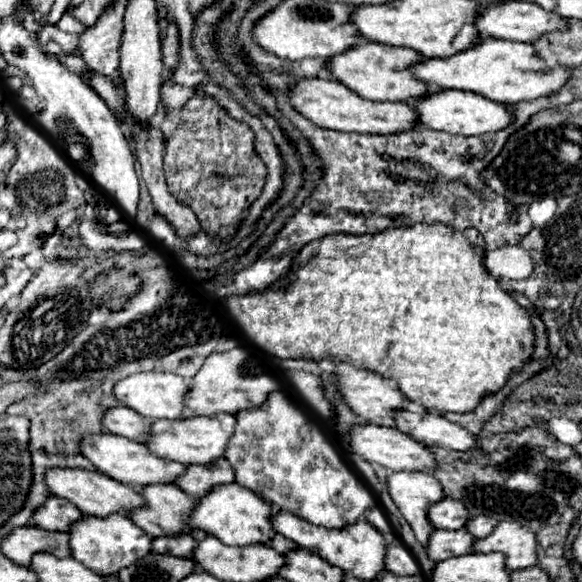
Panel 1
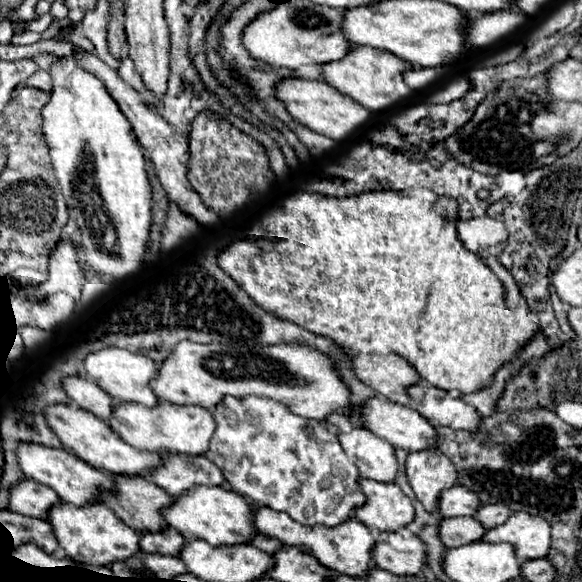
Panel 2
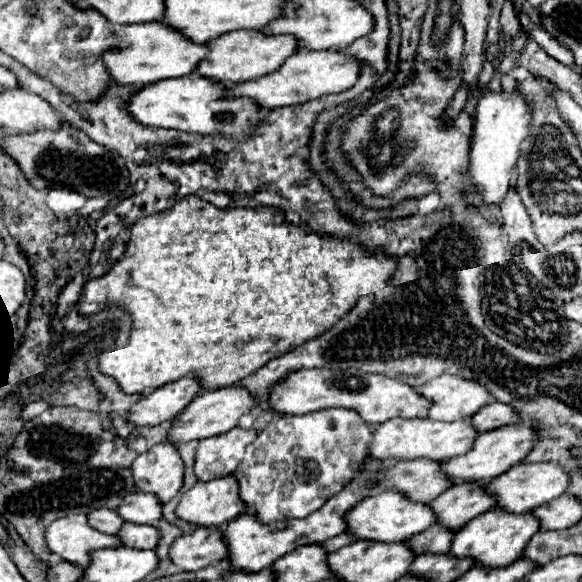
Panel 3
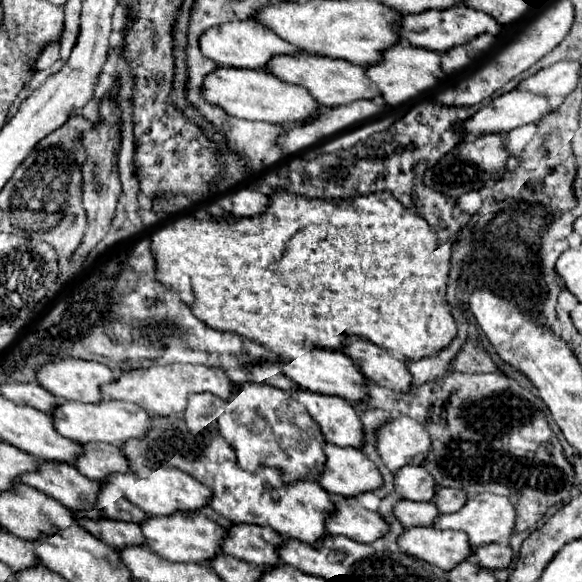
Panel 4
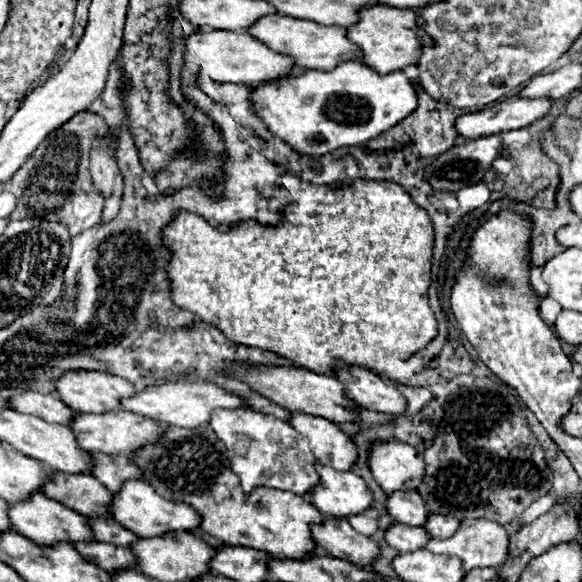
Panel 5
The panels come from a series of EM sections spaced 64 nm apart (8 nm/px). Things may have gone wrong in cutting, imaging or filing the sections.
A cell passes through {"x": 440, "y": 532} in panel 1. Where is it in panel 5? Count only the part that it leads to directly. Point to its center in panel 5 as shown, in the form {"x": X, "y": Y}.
{"x": 406, "y": 539}

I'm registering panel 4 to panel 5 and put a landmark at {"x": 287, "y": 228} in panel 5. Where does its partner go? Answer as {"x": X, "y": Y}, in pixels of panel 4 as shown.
{"x": 259, "y": 212}

